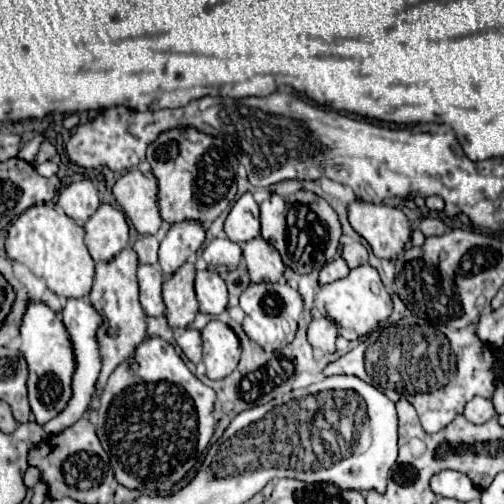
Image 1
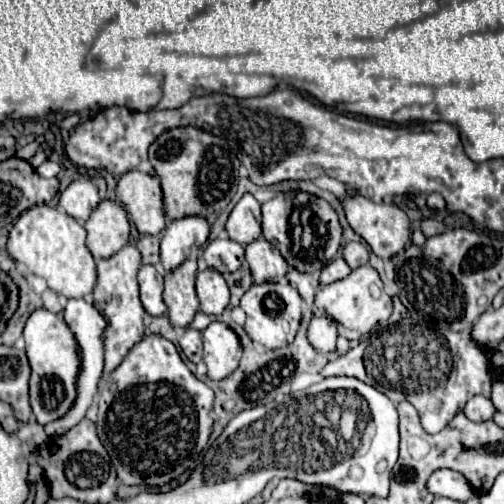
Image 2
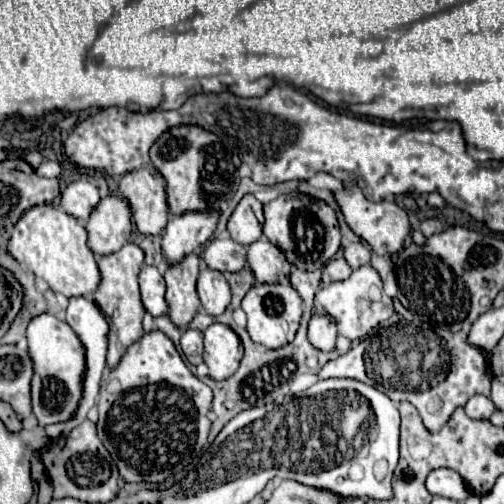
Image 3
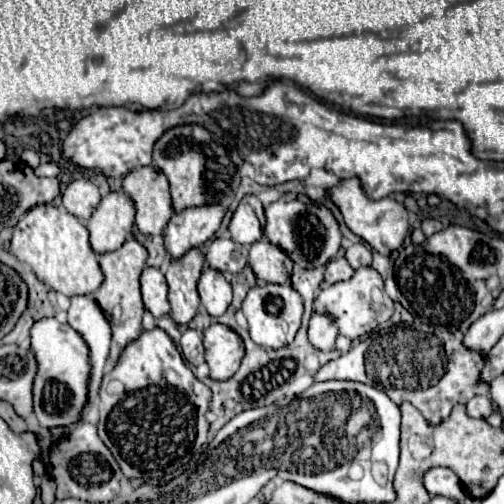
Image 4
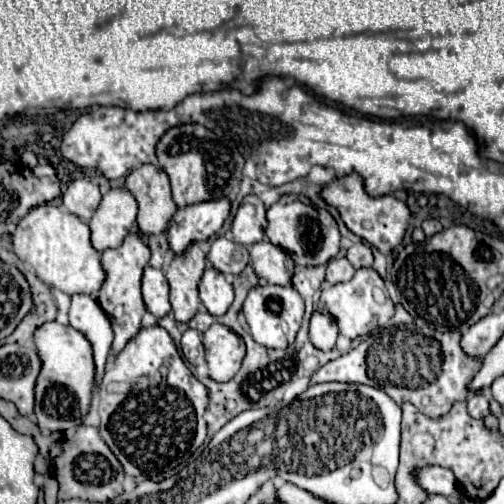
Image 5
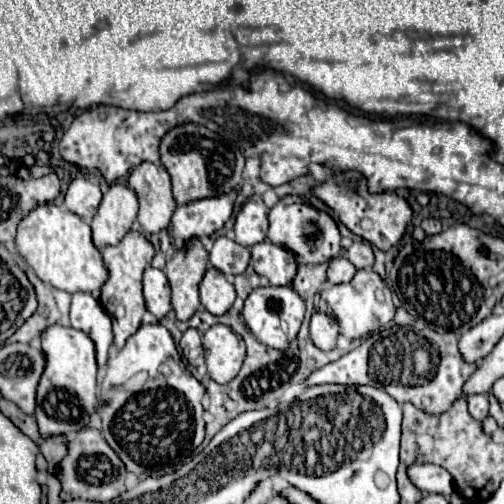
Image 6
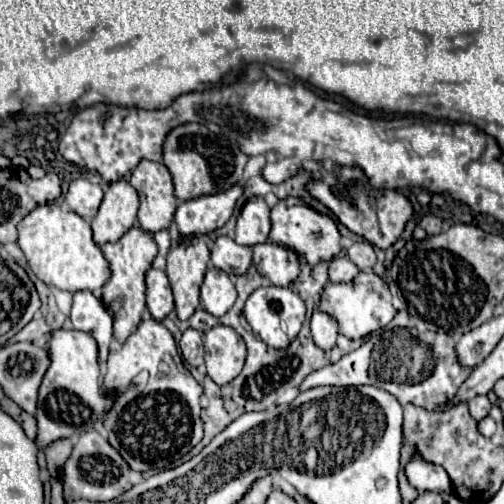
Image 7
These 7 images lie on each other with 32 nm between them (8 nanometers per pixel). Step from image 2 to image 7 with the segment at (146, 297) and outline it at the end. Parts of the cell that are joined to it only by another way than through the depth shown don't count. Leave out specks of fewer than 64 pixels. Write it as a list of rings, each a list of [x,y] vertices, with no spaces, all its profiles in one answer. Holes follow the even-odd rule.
[[[150,268],[146,272],[146,306],[156,320],[166,318],[174,310],[172,288],[164,270]]]

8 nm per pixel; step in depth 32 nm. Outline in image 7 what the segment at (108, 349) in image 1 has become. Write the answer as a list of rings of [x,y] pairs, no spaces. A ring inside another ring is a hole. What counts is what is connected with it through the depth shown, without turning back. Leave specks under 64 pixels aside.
[[[134,226],[116,244],[104,244],[102,254],[108,260],[108,266],[110,266],[110,272],[112,272],[110,280],[102,288],[102,302],[112,312],[116,340],[120,344],[124,344],[124,340],[138,328],[142,314],[146,310],[144,274],[152,266],[152,260],[158,254],[158,248],[156,248],[156,242],[152,240],[152,236],[148,232]]]

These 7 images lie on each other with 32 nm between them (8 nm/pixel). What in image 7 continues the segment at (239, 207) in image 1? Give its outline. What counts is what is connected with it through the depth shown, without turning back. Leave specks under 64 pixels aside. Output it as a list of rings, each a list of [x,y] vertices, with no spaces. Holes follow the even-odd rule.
[[[254,196],[250,198],[236,222],[236,242],[242,246],[256,246],[268,240],[270,232],[270,208],[266,206],[264,198]]]

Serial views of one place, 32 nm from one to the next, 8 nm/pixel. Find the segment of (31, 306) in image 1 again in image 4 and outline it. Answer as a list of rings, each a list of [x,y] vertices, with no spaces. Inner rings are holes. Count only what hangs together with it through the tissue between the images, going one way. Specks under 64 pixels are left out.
[[[42,318],[30,328],[30,348],[38,364],[34,378],[34,414],[42,428],[52,426],[70,426],[78,422],[88,394],[88,346],[80,340],[80,334],[58,322],[56,318]]]

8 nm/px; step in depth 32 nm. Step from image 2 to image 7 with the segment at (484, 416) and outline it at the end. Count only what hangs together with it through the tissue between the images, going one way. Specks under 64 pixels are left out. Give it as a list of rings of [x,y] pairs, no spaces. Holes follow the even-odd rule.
[[[476,396],[476,398],[468,400],[468,408],[470,408],[470,414],[472,414],[474,420],[486,418],[488,412],[490,412],[490,406],[492,406],[492,404],[490,404],[488,396]]]

